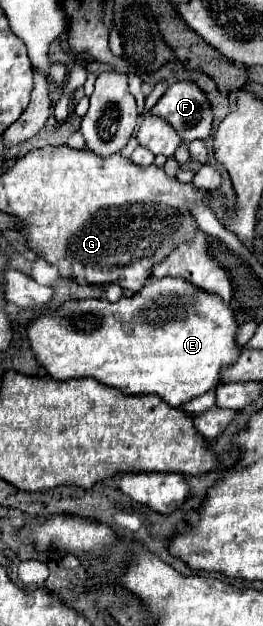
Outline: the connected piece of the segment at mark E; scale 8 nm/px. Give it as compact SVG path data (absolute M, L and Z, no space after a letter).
M156 279L138 295L122 297L116 303L106 299L68 299L58 309L46 311L28 321L28 339L34 359L52 379L94 377L102 385L116 387L126 395L158 395L172 407L212 391L220 385L220 369L240 355L234 343L236 317L220 297L208 295L184 279Z

